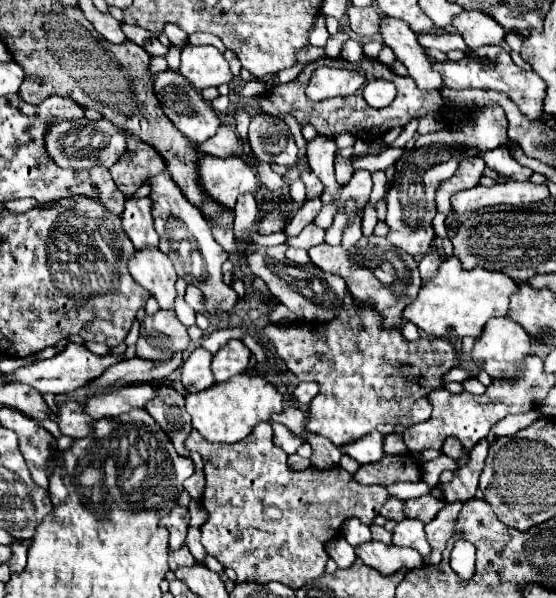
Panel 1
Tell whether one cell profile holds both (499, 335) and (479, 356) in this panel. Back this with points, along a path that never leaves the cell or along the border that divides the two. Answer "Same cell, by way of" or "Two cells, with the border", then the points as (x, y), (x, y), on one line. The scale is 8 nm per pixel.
Same cell, by way of (491, 347)

